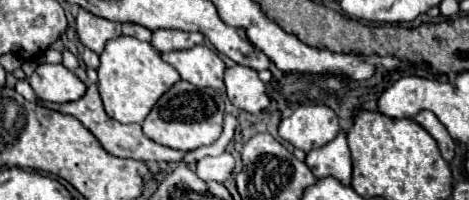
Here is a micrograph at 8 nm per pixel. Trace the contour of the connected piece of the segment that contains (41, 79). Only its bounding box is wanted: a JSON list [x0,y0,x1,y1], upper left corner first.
[29,63,87,103]

